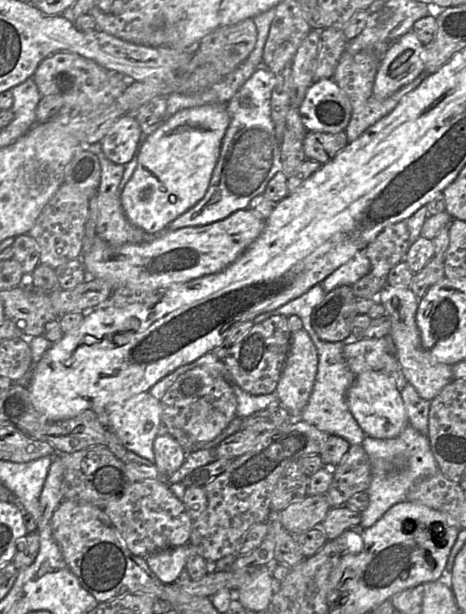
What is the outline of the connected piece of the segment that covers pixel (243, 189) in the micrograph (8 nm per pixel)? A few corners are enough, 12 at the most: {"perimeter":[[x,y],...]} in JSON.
{"perimeter":[[258,67],[225,105],[207,191],[167,230],[247,209],[281,171],[275,75]]}

